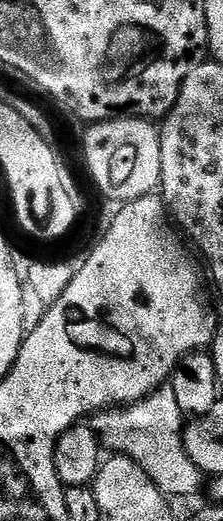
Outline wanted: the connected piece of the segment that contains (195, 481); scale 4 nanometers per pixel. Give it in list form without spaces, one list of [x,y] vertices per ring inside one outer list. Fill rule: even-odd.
[[[163,385],[135,403],[97,412],[93,416],[92,426],[107,452],[126,455],[136,461],[136,465],[140,465],[140,469],[152,477],[152,481],[167,497],[177,500],[176,498],[182,499],[185,495],[196,494],[201,487],[203,490],[202,470],[184,449],[184,416],[176,402],[176,393],[170,386]]]

